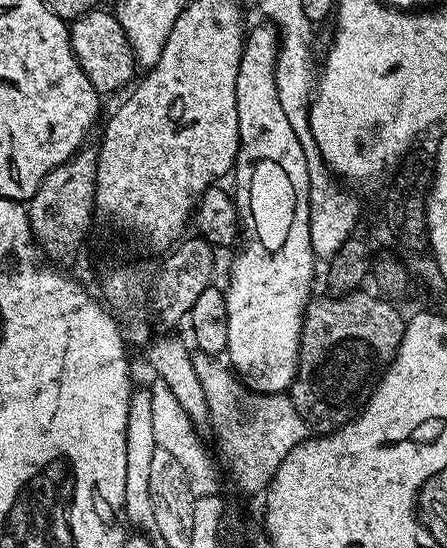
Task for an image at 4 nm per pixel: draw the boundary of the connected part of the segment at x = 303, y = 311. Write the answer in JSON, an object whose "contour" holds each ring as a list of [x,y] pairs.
{"contour":[[[263,21],[260,22],[260,24],[260,27],[255,27],[252,31],[250,28],[243,45],[241,65],[237,69],[237,89],[235,92],[237,93],[237,117],[239,118],[239,152],[235,158],[235,166],[233,168],[233,180],[235,179],[233,198],[235,200],[235,207],[239,211],[241,235],[242,238],[247,238],[247,244],[244,245],[243,252],[240,253],[239,259],[232,261],[231,276],[228,277],[227,283],[225,282],[225,313],[227,314],[227,324],[229,325],[229,341],[227,342],[225,359],[229,364],[230,370],[234,372],[252,392],[262,395],[281,395],[290,392],[291,383],[295,380],[295,375],[299,371],[299,338],[303,332],[303,317],[307,314],[307,305],[313,298],[311,282],[315,279],[317,256],[310,241],[309,167],[306,164],[305,152],[301,147],[301,142],[298,141],[296,133],[293,133],[293,128],[289,125],[289,120],[285,117],[284,110],[281,109],[277,95],[275,66],[277,65],[277,53],[279,52],[281,36],[270,22]]]}

